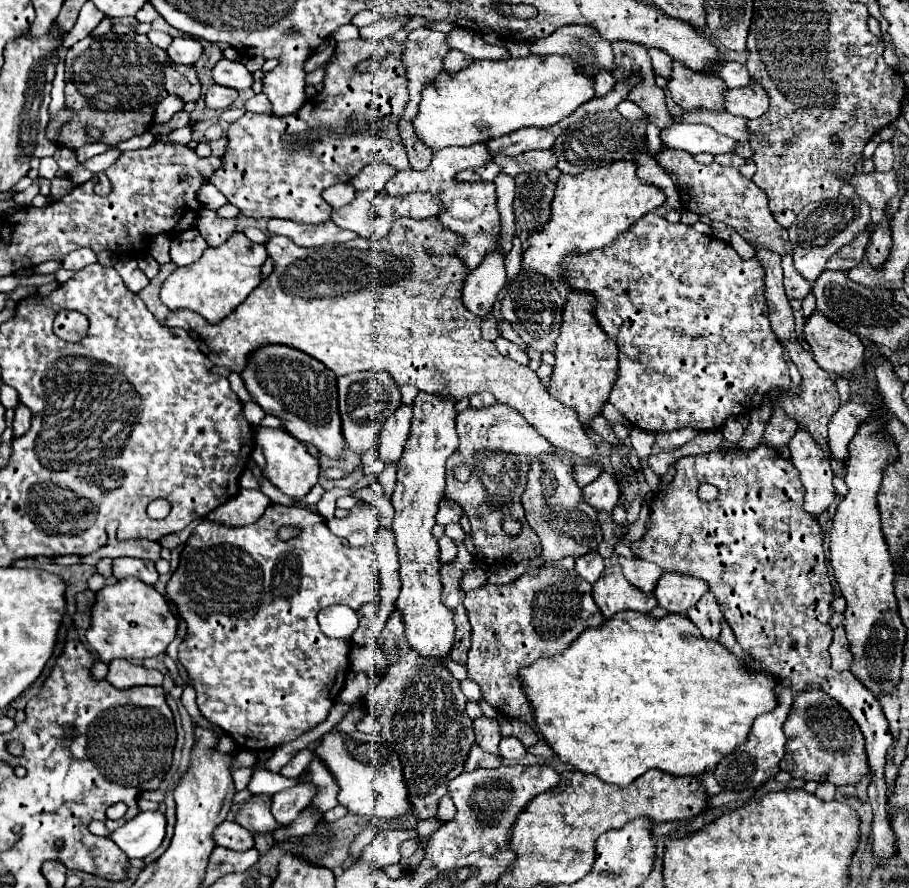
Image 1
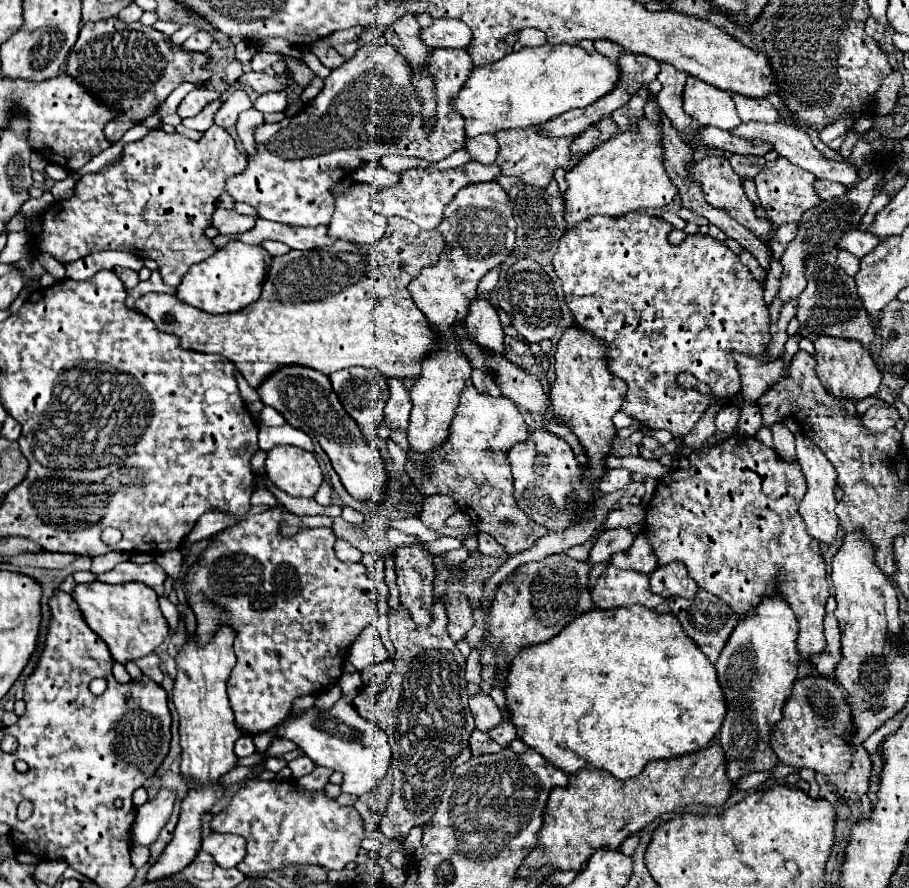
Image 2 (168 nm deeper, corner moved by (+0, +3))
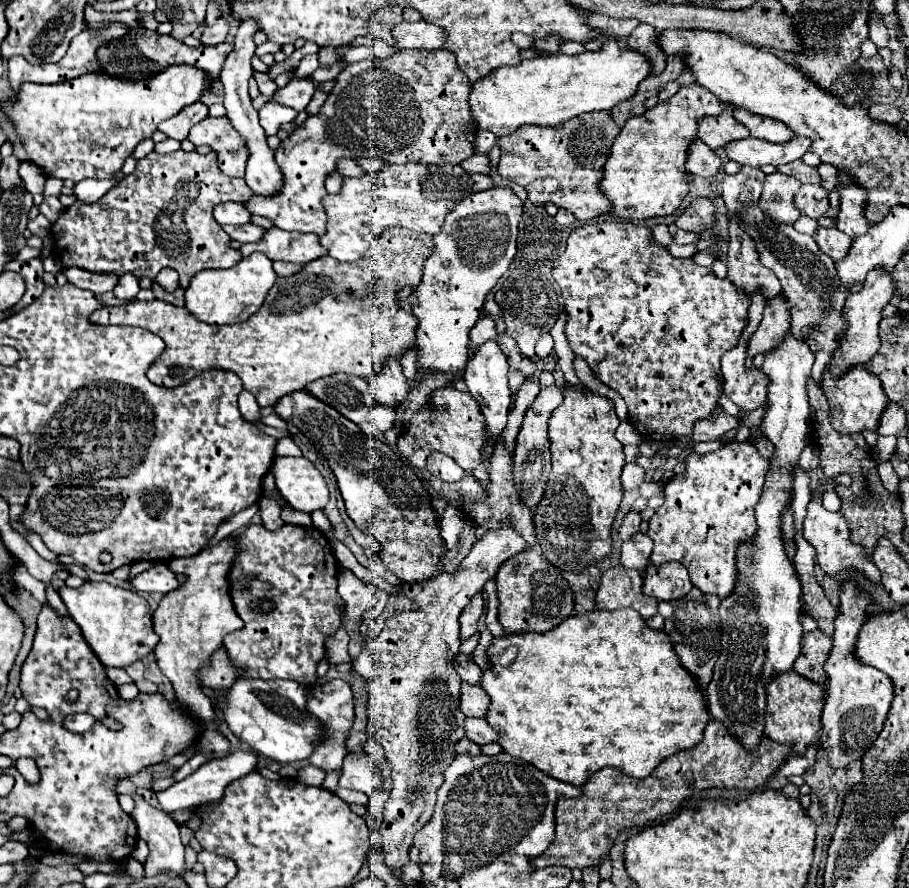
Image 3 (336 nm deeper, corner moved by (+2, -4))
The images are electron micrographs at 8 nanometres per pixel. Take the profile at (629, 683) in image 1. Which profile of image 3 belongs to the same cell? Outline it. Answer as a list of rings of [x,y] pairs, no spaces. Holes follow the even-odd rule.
[[[591,610],[591,612],[583,612],[583,614],[573,614],[573,618],[567,618],[561,626],[557,626],[557,630],[549,630],[549,634],[509,634],[503,638],[495,638],[493,644],[489,646],[487,654],[491,660],[491,668],[481,678],[481,686],[485,688],[485,692],[491,698],[487,722],[499,734],[497,744],[501,744],[507,754],[517,756],[517,758],[537,766],[541,772],[549,774],[551,778],[565,780],[573,786],[581,786],[591,774],[595,774],[597,770],[601,770],[605,766],[619,768],[623,774],[627,774],[631,778],[645,778],[667,756],[697,746],[703,740],[703,730],[711,720],[709,710],[707,710],[707,696],[703,694],[697,678],[681,666],[677,654],[673,652],[669,634],[665,630],[649,628],[645,624],[645,620],[641,618],[641,614],[637,614],[635,610],[613,610],[613,612]],[[511,648],[515,648],[511,652],[511,660],[505,662],[503,654],[509,652]]]

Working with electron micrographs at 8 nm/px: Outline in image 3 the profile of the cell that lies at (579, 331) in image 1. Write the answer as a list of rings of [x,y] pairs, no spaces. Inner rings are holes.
[[[567,384],[563,388],[563,404],[557,410],[553,410],[549,420],[553,468],[547,480],[545,498],[539,502],[537,512],[533,514],[537,540],[539,540],[539,546],[543,548],[543,556],[561,570],[581,572],[593,560],[599,560],[611,552],[609,534],[611,534],[615,512],[623,498],[619,474],[621,474],[621,468],[625,466],[623,444],[615,438],[617,426],[619,426],[619,418],[609,398],[595,394],[585,386],[577,388],[573,384]]]

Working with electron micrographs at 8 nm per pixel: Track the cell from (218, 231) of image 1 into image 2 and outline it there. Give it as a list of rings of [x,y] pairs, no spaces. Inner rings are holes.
[[[217,209],[213,215],[213,227],[217,227],[221,235],[245,233],[251,227],[255,227],[255,221],[257,221],[255,217],[239,215],[237,211],[227,211],[227,209]]]

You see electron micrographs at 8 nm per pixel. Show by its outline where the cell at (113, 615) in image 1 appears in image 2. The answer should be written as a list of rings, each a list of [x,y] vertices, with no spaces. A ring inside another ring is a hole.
[[[81,583],[73,589],[71,597],[77,601],[87,625],[107,643],[117,663],[135,661],[153,653],[169,635],[169,625],[159,609],[157,593],[143,583]]]

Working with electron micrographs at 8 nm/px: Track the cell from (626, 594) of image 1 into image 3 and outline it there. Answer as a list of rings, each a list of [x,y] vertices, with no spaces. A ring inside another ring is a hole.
[[[609,568],[601,576],[595,604],[601,610],[633,608],[647,620],[657,614],[659,600],[651,598],[651,612],[649,612],[649,598],[641,592],[641,586],[643,586],[641,572],[625,568]]]

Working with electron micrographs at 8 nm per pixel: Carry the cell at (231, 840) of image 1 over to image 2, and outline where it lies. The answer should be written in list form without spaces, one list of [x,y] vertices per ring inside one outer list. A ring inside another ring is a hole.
[[[211,833],[203,839],[201,849],[213,855],[215,863],[223,869],[235,867],[245,857],[245,841],[239,835],[217,835]]]

